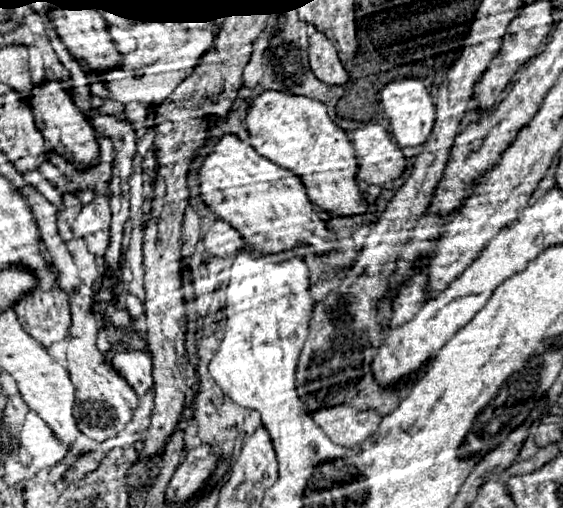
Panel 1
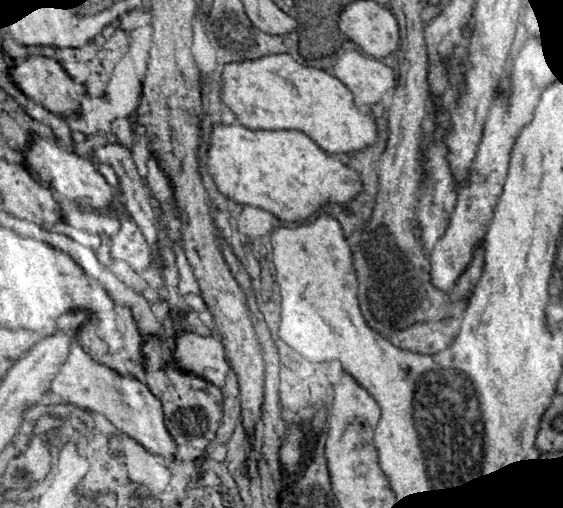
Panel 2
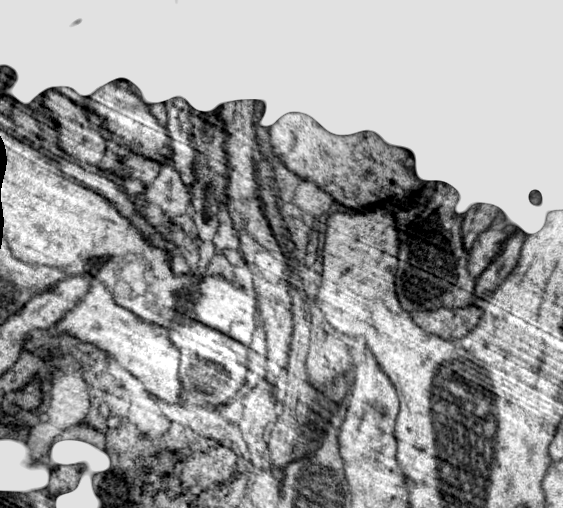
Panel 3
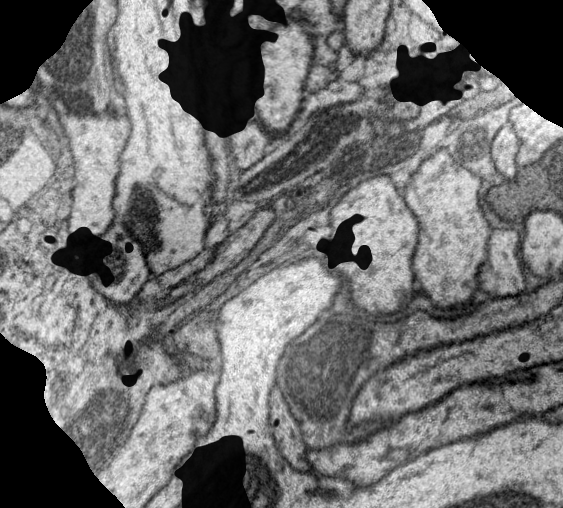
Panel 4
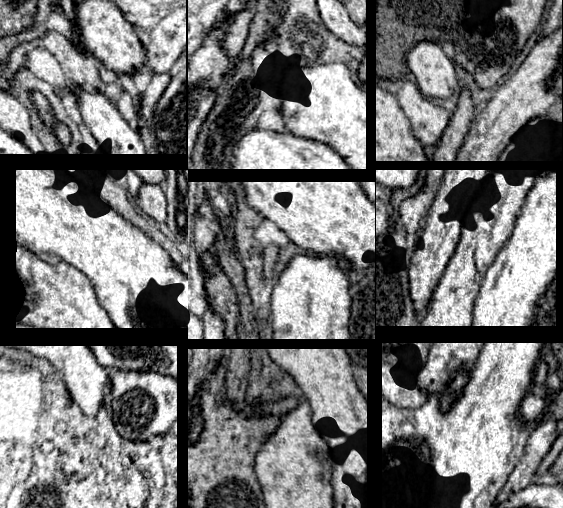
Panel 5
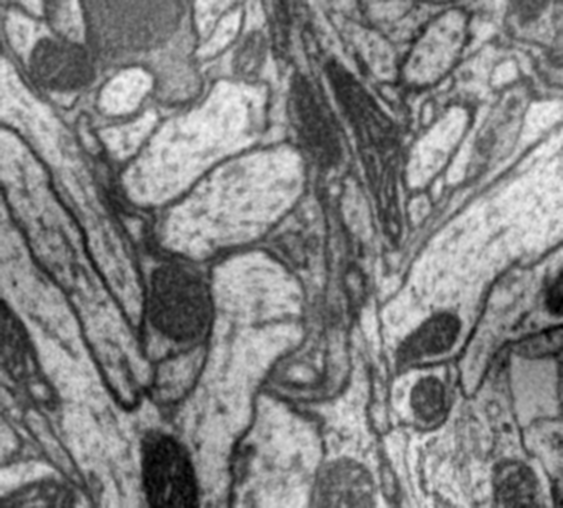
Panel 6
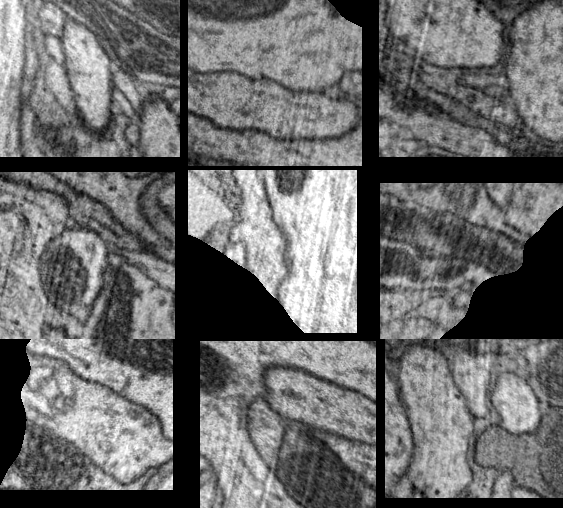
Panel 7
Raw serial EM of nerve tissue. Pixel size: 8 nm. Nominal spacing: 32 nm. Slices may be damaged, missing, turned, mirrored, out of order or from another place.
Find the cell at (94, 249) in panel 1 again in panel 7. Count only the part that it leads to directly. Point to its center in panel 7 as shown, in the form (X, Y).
(53, 19)

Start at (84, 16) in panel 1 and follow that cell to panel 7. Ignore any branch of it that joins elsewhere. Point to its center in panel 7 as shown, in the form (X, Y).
(165, 148)

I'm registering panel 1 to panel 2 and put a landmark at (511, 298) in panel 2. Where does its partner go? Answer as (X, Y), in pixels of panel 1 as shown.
(437, 415)

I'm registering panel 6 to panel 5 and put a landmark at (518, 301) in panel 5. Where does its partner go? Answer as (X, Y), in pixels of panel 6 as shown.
(36, 320)

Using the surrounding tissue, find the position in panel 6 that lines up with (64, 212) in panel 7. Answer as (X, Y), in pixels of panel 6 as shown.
(393, 436)

